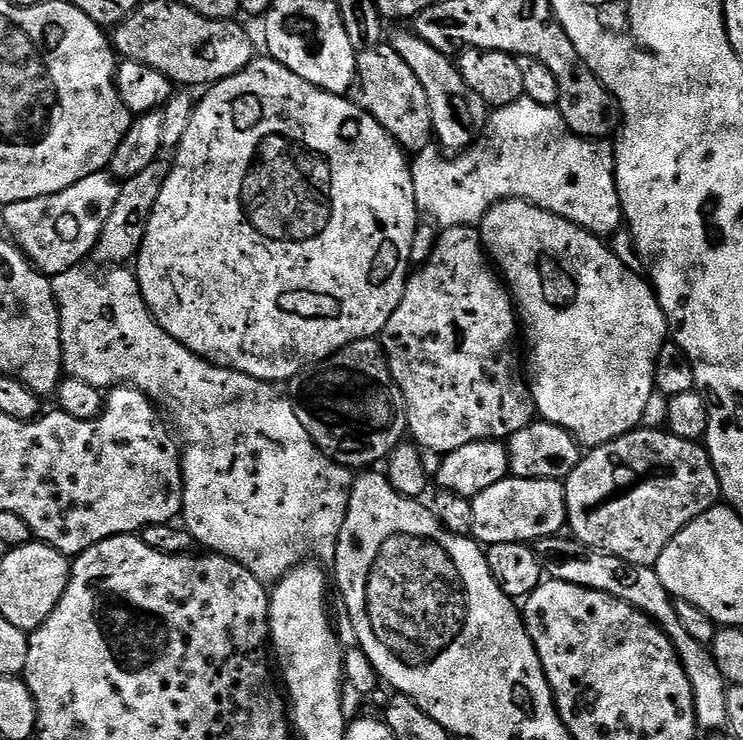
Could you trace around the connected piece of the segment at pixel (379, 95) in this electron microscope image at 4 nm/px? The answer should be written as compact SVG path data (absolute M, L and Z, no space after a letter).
M388 42L359 53L356 58L355 87L360 88L358 103L398 141L408 154L419 154L433 143L430 105L422 83Z

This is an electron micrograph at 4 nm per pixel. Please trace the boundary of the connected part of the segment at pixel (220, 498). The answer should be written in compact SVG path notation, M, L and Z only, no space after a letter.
M77 266L51 277L52 292L56 295L57 306L60 307L60 337L64 351L65 373L82 382L90 382L90 386L101 390L111 390L121 384L130 384L145 392L152 403L166 413L167 419L174 425L179 439L184 443L180 462L180 473L184 475L182 526L196 539L201 549L217 556L225 556L246 566L246 570L250 570L254 578L265 582L279 582L287 572L291 572L309 558L324 566L331 565L336 559L336 543L340 537L342 522L346 522L346 510L352 493L353 473L343 468L342 465L334 463L325 452L320 451L320 448L310 438L310 434L306 434L306 426L298 422L298 414L294 414L294 406L288 397L288 389L283 383L250 378L241 372L218 368L200 356L195 356L190 349L182 346L182 342L170 338L170 334L166 334L166 330L158 326L158 322L152 317L152 311L142 298L135 271L128 266L112 266L109 269L105 276L95 276L94 273L87 272L84 266Z

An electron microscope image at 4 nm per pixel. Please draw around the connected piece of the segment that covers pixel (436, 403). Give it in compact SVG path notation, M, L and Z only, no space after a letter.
M472 226L443 229L437 235L436 244L433 246L428 260L409 275L408 282L404 286L402 302L398 302L398 310L394 310L394 314L390 314L390 322L386 322L386 326L378 337L388 359L390 374L402 390L402 398L408 411L407 435L421 449L447 454L454 450L462 450L462 446L470 446L474 442L483 440L504 442L509 436L518 434L518 430L522 430L526 425L532 423L537 415L537 410L535 404L532 403L532 390L526 379L525 369L522 367L521 353L520 356L516 353L516 336L518 340L518 313L514 307L514 301L507 287L501 283L497 273L490 267L490 260L485 253L484 243L480 241L479 231Z

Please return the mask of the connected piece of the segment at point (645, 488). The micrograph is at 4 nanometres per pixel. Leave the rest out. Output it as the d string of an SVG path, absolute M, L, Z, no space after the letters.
M643 426L585 451L578 466L574 466L574 474L570 474L563 485L571 535L581 544L638 566L655 566L674 534L681 532L694 517L717 507L722 500L718 474L703 443Z

